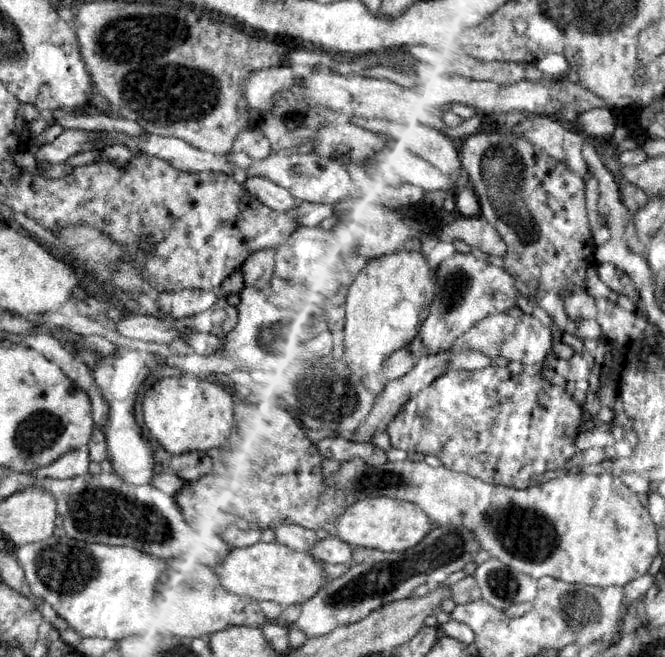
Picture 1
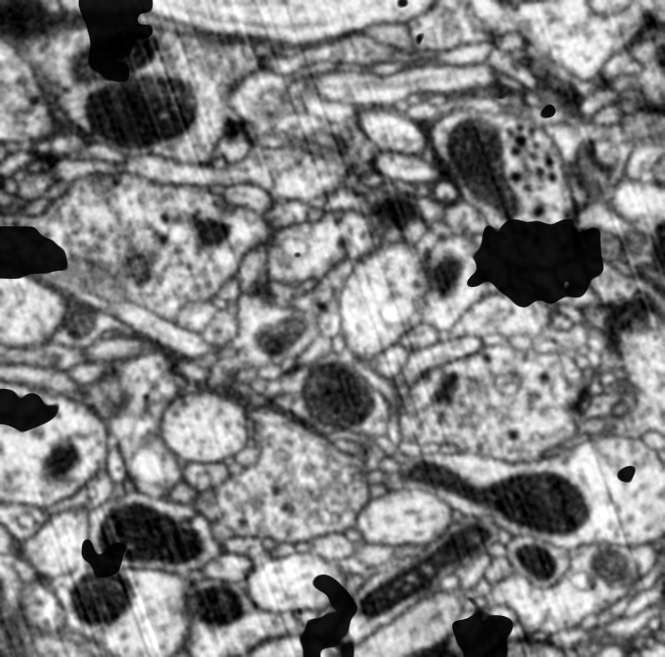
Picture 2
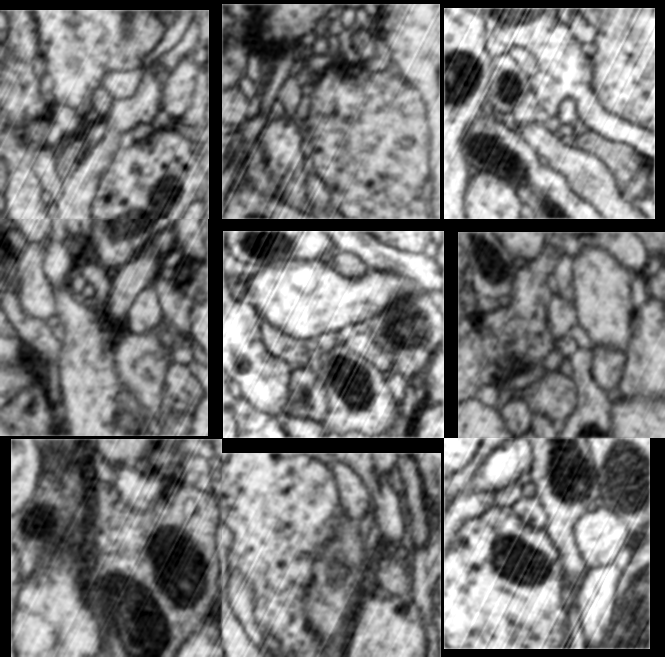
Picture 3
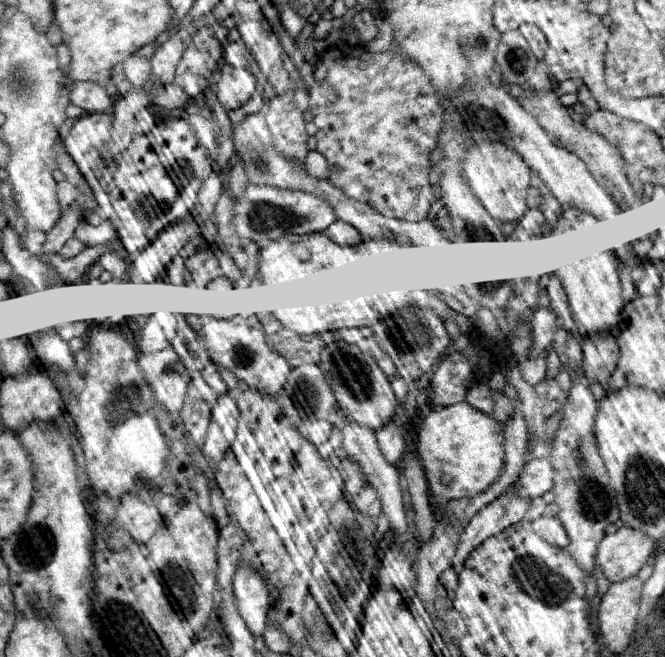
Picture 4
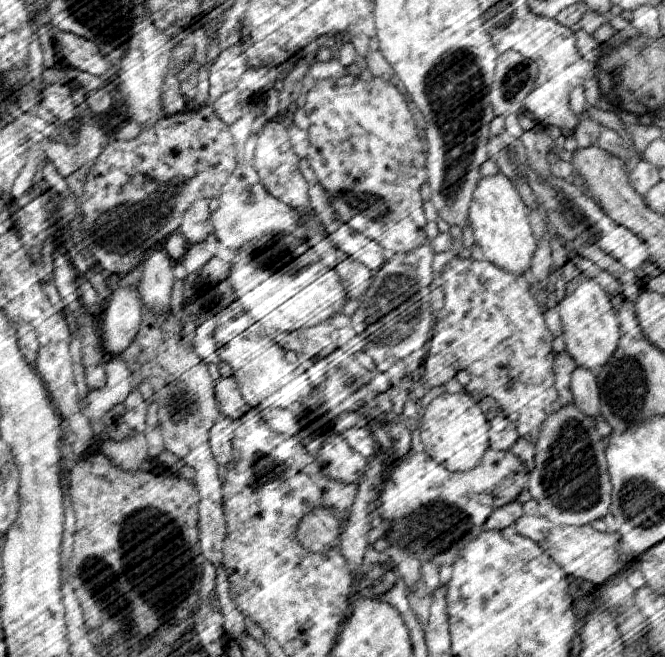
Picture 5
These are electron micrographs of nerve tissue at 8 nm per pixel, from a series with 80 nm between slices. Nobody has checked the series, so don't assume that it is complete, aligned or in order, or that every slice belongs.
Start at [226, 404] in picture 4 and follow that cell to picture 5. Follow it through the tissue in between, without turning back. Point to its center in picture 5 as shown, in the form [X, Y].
[221, 439]

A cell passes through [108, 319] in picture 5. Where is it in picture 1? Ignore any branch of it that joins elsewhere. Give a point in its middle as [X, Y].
[435, 148]

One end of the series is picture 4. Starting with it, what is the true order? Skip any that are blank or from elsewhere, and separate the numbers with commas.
4, 3, 1, 2, 5

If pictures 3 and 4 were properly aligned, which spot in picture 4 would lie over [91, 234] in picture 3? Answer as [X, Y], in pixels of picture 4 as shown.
[103, 225]

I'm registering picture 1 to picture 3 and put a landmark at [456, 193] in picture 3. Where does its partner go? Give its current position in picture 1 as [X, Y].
[422, 499]

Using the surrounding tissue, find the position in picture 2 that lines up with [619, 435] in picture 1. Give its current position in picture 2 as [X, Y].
[629, 398]

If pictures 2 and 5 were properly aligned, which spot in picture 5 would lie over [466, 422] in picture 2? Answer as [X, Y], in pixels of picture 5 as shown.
[396, 179]

